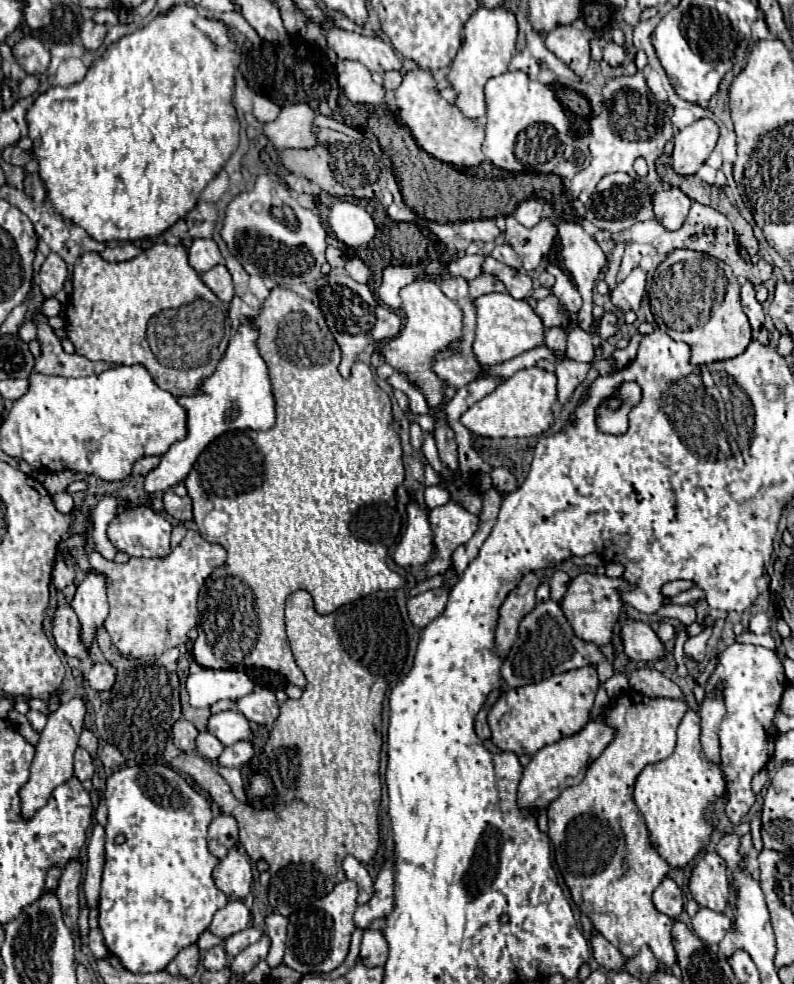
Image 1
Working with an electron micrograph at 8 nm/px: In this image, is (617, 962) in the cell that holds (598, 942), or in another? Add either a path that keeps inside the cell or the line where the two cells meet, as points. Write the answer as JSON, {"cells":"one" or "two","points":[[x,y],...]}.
{"cells":"one","points":[[608,963]]}

